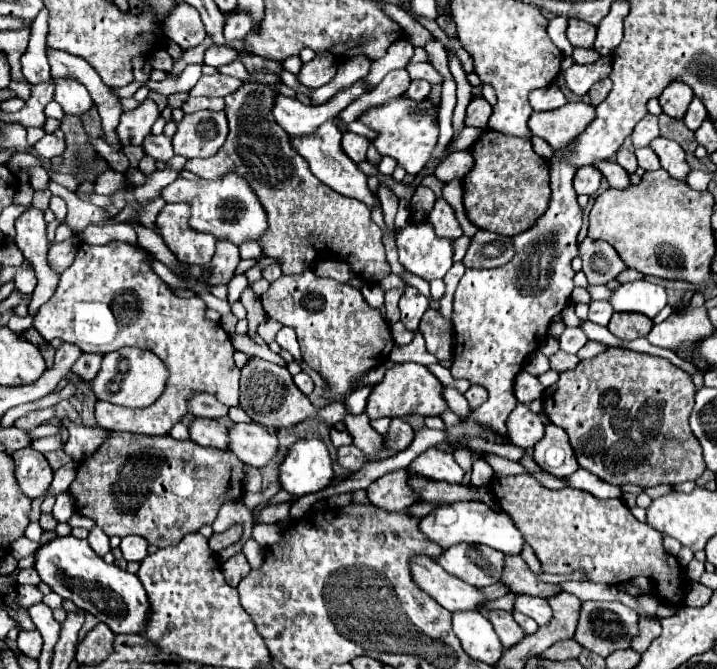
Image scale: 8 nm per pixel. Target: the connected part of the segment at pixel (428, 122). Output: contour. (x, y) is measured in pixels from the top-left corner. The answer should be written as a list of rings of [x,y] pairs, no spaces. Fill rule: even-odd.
[[[398,95],[398,97],[392,97],[378,107],[364,111],[358,117],[358,121],[368,125],[370,129],[374,129],[378,133],[378,137],[372,143],[380,155],[394,157],[408,173],[416,175],[424,169],[424,165],[432,157],[432,151],[438,145],[438,135],[440,135],[438,111],[440,111],[440,103],[432,103],[430,99],[416,101],[416,99],[410,99],[406,95]],[[424,103],[428,103],[428,107],[422,107]]]

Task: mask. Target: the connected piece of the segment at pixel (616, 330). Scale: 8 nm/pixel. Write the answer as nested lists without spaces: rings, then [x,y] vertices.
[[[614,313],[608,329],[612,335],[624,341],[632,341],[638,337],[646,337],[652,329],[652,319],[642,315],[642,313]]]

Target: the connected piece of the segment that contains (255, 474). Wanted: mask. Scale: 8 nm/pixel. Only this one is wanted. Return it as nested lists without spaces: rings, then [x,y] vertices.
[[[244,467],[244,489],[246,491],[252,491],[252,493],[260,493],[260,471],[254,469],[254,467]]]

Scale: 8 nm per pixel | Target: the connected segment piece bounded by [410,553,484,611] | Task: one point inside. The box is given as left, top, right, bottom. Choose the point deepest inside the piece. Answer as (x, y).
(452, 593)

